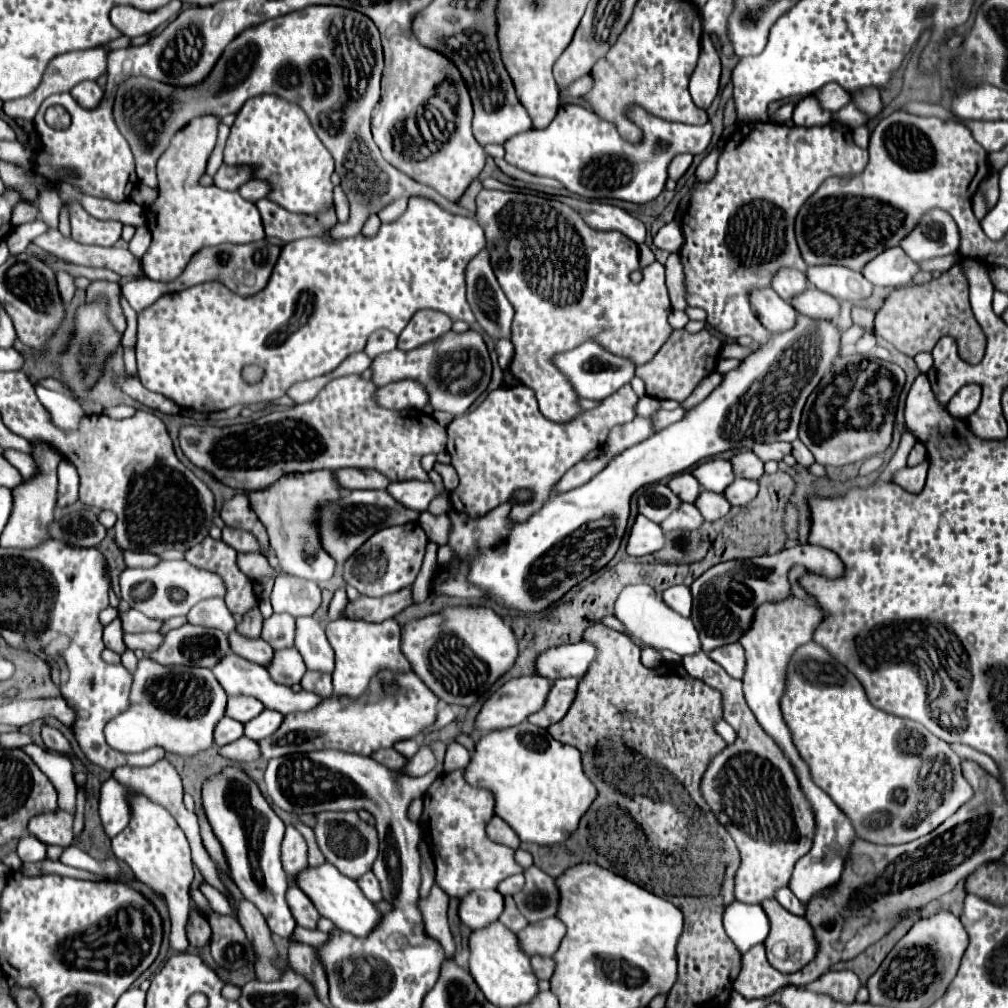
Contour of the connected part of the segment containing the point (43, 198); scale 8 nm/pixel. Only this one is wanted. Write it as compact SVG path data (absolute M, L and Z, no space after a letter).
M41 191L39 193L39 207L41 207L41 219L49 223L51 229L57 227L59 221L59 207L61 207L61 197L57 195L57 191Z

